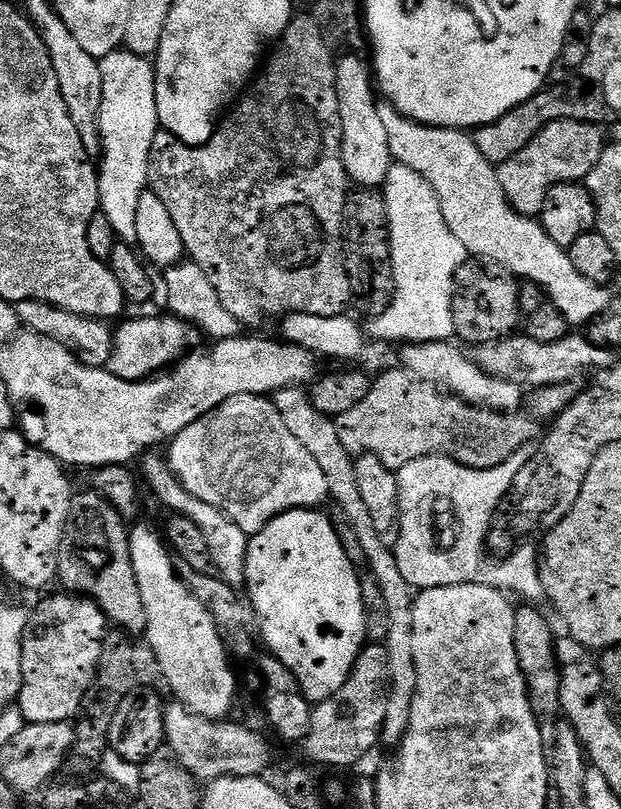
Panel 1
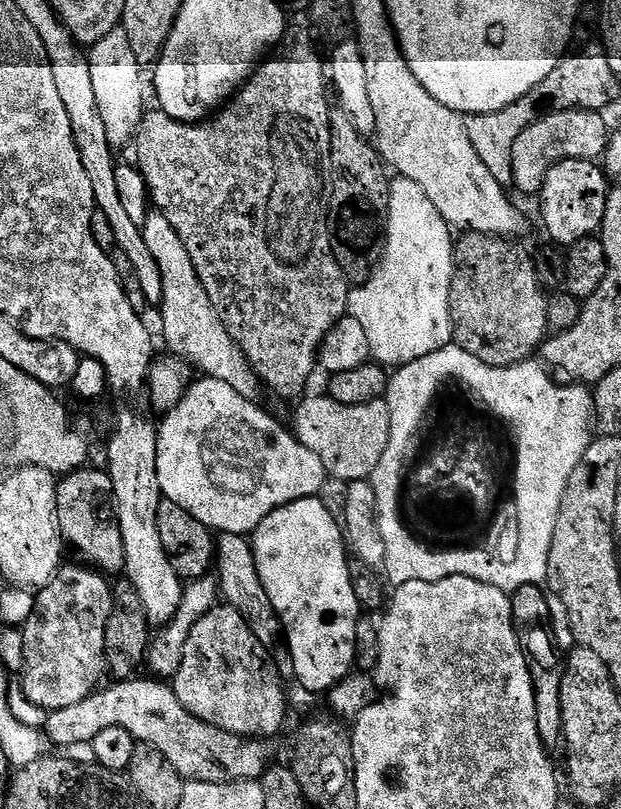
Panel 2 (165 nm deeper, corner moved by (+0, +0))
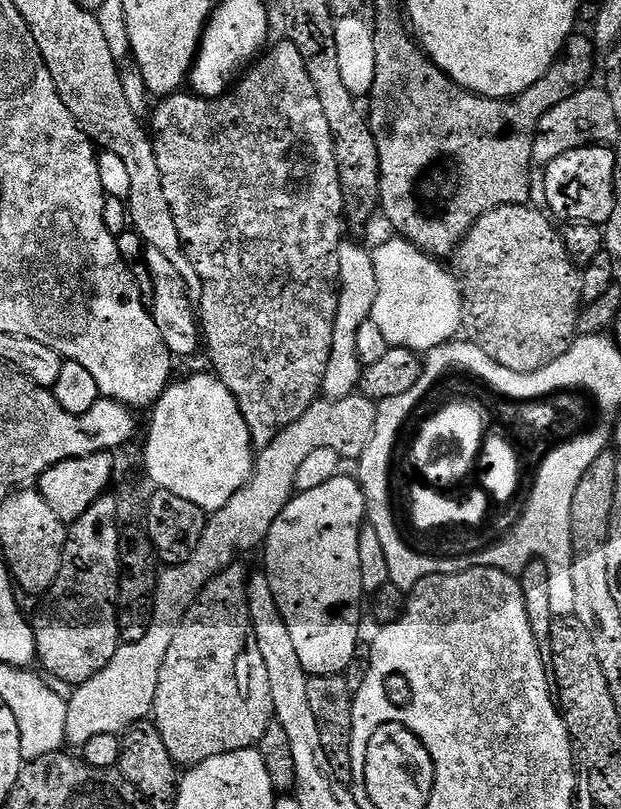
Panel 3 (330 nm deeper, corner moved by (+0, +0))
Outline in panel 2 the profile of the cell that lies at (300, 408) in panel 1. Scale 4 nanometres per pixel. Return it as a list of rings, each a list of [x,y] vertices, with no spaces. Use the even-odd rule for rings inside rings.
[[[167,215],[152,216],[147,223],[143,223],[142,231],[153,259],[159,262],[162,270],[164,336],[168,339],[169,346],[173,348],[169,349],[189,361],[197,360],[201,368],[206,371],[203,373],[211,379],[234,386],[234,390],[238,390],[244,396],[255,397],[256,387],[261,387],[262,380],[247,353],[232,335],[232,330],[228,327],[218,304],[216,309],[216,304],[208,293],[209,285],[196,269],[196,264],[186,250],[180,233],[176,231],[175,224]]]

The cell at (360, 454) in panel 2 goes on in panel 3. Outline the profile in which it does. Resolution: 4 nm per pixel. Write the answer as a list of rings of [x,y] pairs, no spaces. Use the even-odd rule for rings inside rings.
[[[359,394],[341,400],[317,398],[298,422],[290,422],[290,426],[286,426],[270,446],[259,449],[251,479],[242,490],[238,490],[238,494],[234,494],[234,498],[230,498],[230,502],[226,502],[226,506],[222,506],[222,510],[208,516],[194,554],[190,554],[186,562],[165,567],[157,575],[156,590],[150,601],[150,619],[142,638],[138,638],[138,642],[121,643],[114,658],[110,658],[94,678],[73,691],[67,701],[66,714],[66,741],[69,745],[83,746],[97,734],[123,734],[133,724],[151,717],[158,690],[158,674],[162,674],[162,662],[166,662],[166,650],[170,650],[170,642],[174,642],[174,634],[190,606],[200,599],[202,590],[215,576],[237,563],[243,552],[263,545],[270,534],[270,526],[274,526],[278,514],[282,514],[294,495],[296,475],[302,462],[306,462],[314,450],[334,450],[345,461],[359,461],[374,434],[377,407],[377,401]]]

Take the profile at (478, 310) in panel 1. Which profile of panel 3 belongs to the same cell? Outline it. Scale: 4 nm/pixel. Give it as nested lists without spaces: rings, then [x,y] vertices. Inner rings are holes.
[[[492,207],[474,222],[454,253],[467,339],[486,350],[498,366],[515,372],[542,370],[562,358],[578,339],[582,307],[581,269],[570,258],[561,229],[532,207]]]

